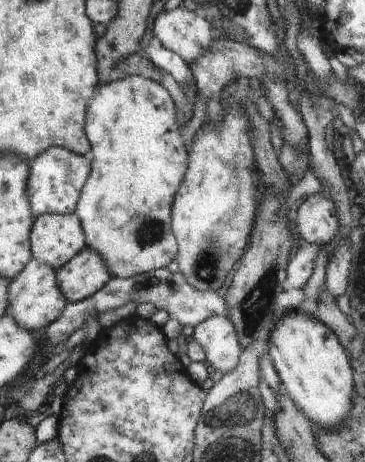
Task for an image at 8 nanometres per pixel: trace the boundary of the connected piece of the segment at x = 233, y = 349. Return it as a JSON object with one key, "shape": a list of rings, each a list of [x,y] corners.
{"shape":[[[210,316],[194,328],[193,339],[202,346],[206,360],[227,373],[238,366],[242,346],[236,328],[226,316]]]}

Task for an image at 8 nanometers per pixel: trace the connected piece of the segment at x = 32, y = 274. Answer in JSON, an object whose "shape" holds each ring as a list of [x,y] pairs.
{"shape":[[[34,257],[8,286],[10,314],[16,320],[16,324],[28,332],[40,333],[48,328],[62,314],[67,301],[58,288],[56,271],[52,270],[46,262]]]}

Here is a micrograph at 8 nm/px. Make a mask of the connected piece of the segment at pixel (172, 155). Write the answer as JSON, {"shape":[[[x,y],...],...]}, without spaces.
{"shape":[[[127,75],[99,84],[88,103],[85,133],[94,158],[75,213],[84,230],[86,248],[100,254],[111,277],[127,279],[156,269],[166,269],[176,258],[178,243],[172,234],[171,210],[188,168],[184,138],[176,124],[177,110],[172,96],[159,82],[138,75]]]}

